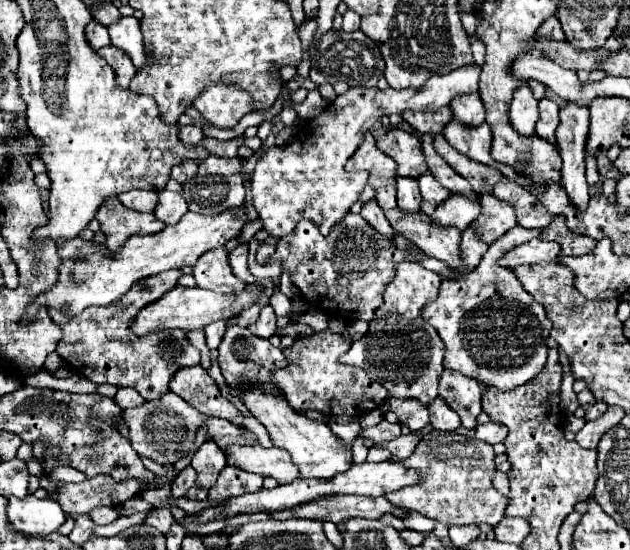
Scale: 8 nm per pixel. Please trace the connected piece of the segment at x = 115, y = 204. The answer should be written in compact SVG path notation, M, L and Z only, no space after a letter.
M108 196L102 202L96 220L100 222L100 230L106 234L104 246L112 252L120 250L122 244L134 234L156 234L164 228L164 224L154 214L128 210L116 196Z

